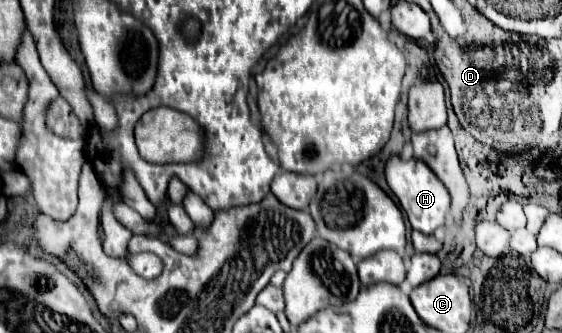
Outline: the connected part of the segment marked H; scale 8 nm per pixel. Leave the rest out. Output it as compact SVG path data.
M393 154L385 164L385 178L393 194L399 198L399 204L405 210L413 230L419 230L423 234L433 234L435 228L445 224L445 214L449 212L449 204L451 204L449 192L423 160L417 158L403 160L399 154Z

